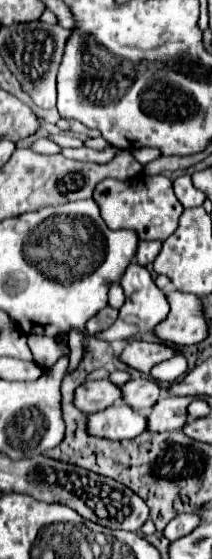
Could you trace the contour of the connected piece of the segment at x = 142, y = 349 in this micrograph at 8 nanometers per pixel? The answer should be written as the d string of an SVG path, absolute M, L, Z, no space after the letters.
M131 340L129 346L121 352L121 360L143 372L143 374L149 374L149 370L163 362L163 360L169 360L173 356L177 356L179 350L175 350L173 346L167 346L167 344L155 344L155 342L143 342L143 340Z

